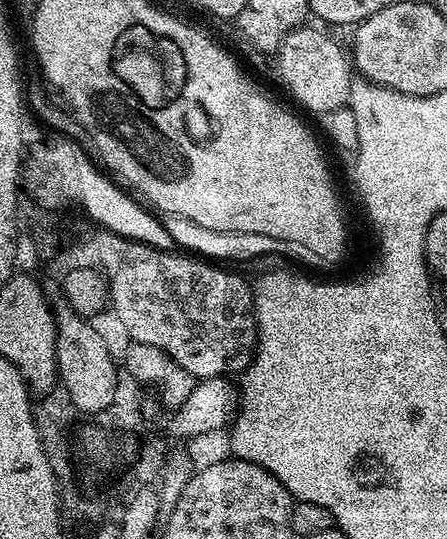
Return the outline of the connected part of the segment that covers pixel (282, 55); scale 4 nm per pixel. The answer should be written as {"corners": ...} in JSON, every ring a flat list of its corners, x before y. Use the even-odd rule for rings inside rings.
{"corners":[[301,26,285,37,276,51,280,76,291,94,308,110,325,116,347,105,351,94,352,68,346,53,328,35]]}

